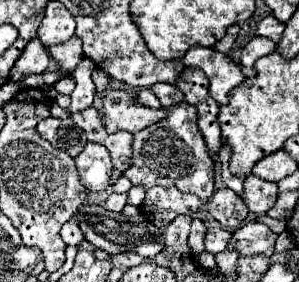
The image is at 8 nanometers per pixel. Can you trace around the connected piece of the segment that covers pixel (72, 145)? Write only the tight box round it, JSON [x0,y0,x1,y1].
[37,118,87,156]

